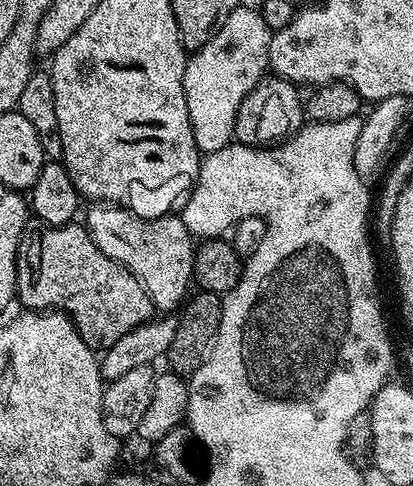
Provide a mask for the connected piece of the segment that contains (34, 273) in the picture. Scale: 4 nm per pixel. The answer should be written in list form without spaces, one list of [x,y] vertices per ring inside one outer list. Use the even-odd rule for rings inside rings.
[[[73,222],[60,228],[37,227],[37,232],[29,231],[20,239],[20,249],[16,255],[16,300],[24,303],[28,310],[59,310],[70,317],[72,325],[78,330],[82,342],[94,350],[114,346],[122,334],[130,334],[138,326],[153,319],[154,309],[146,290],[134,278],[128,268],[106,258],[102,250],[92,241],[83,223]]]

